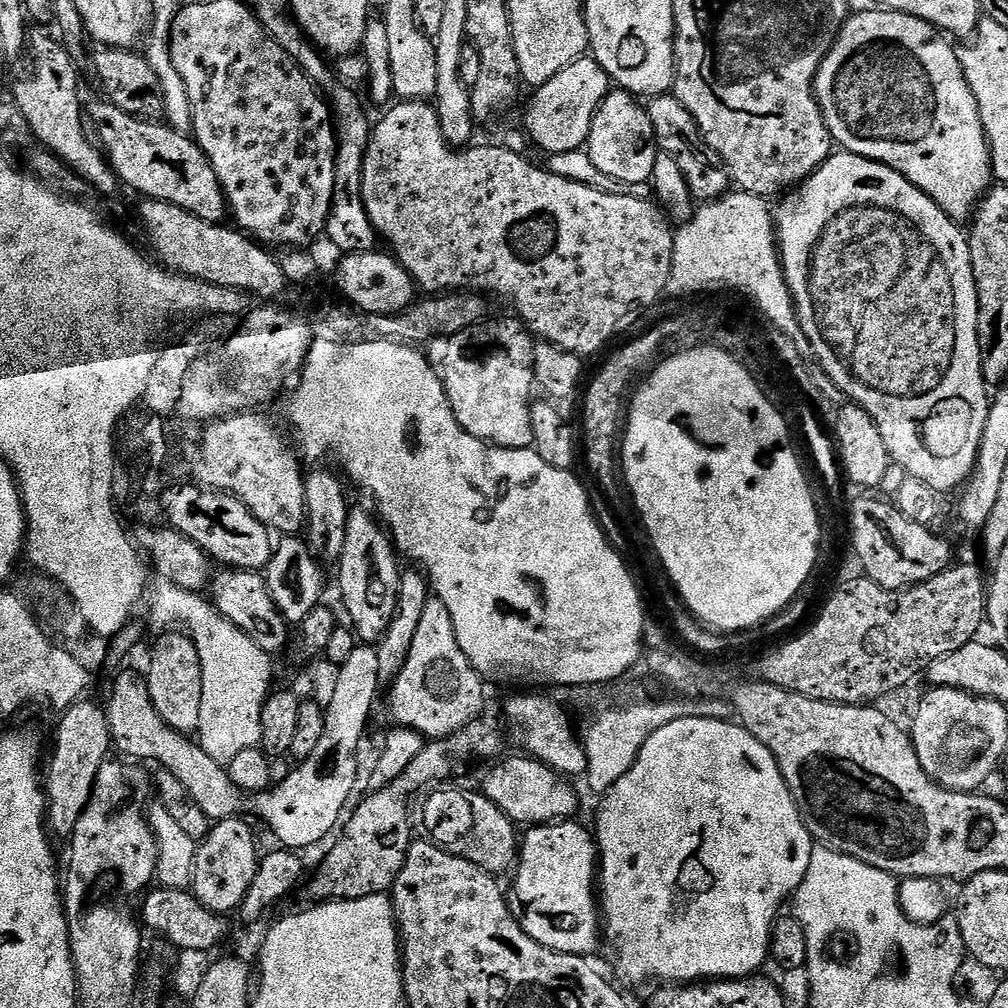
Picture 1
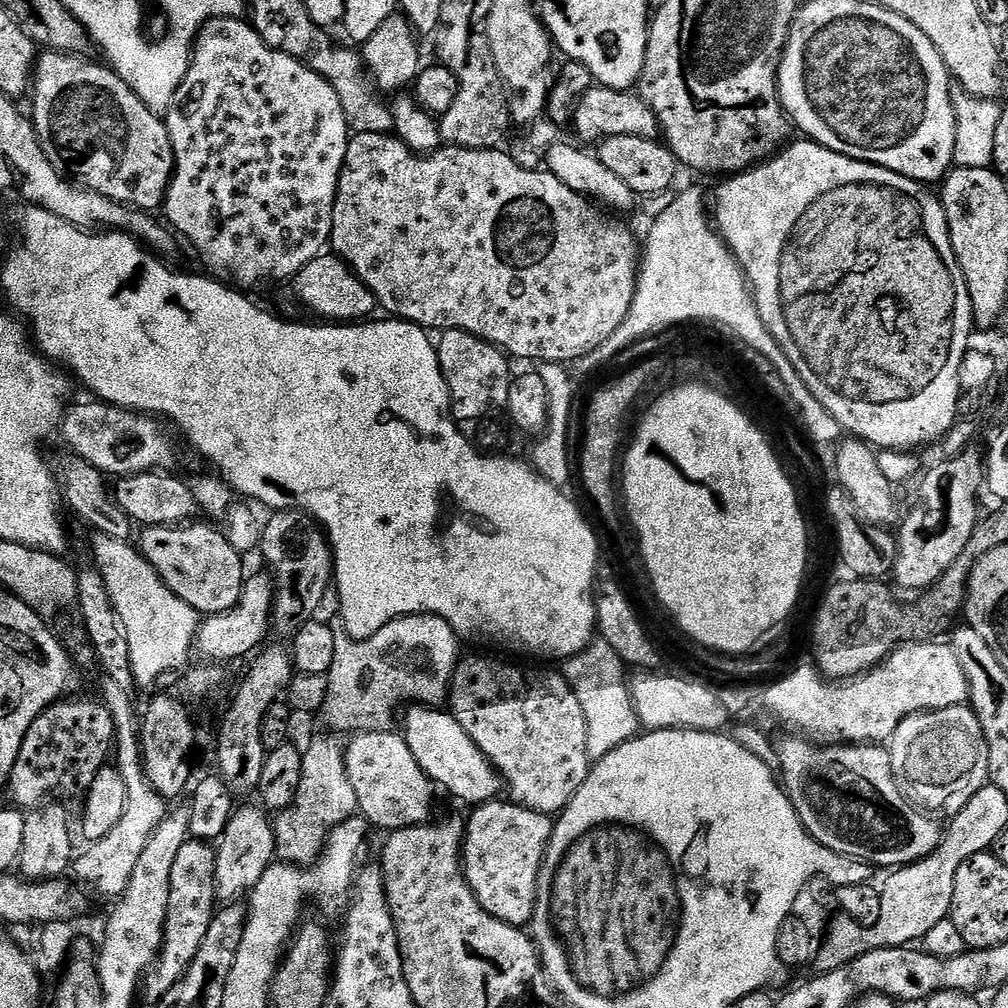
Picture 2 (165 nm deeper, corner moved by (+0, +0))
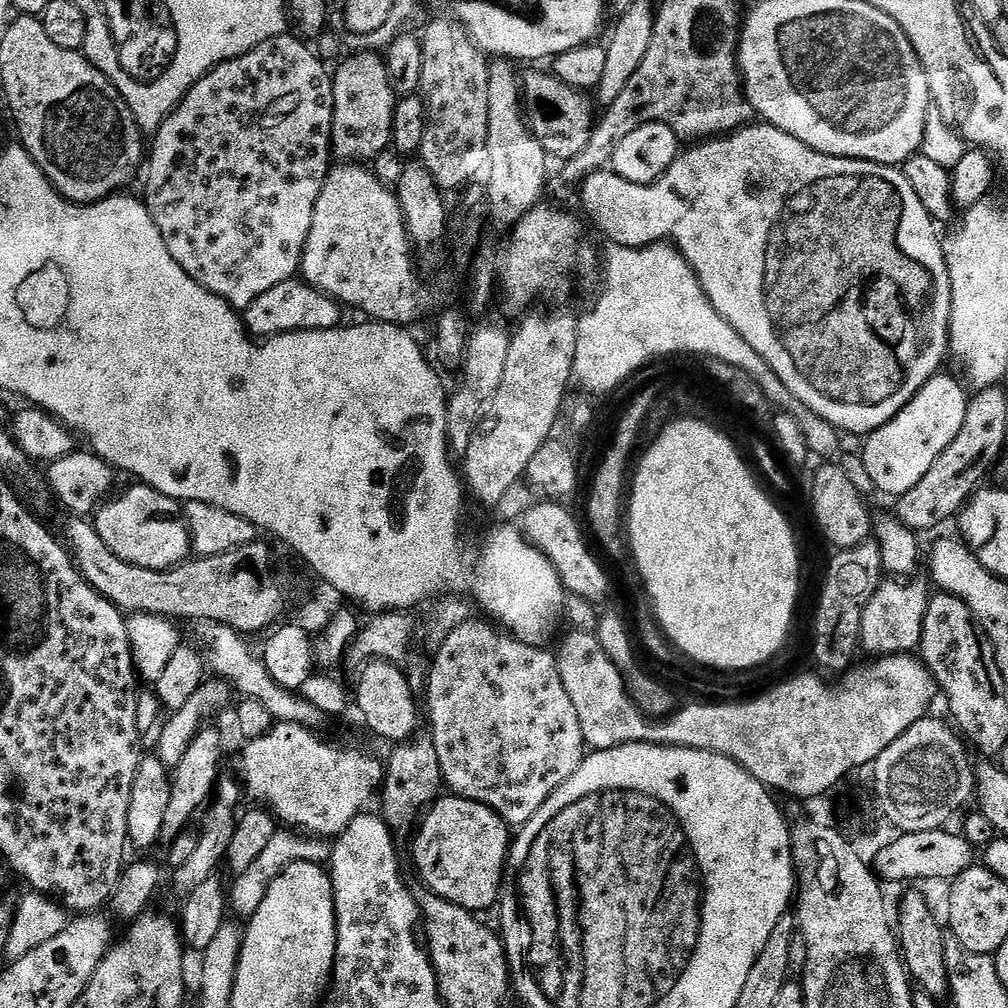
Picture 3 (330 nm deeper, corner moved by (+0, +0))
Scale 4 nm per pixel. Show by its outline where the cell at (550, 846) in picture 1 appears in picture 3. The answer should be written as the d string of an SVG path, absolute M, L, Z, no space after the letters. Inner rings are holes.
M444 794L423 813L415 832L412 860L427 891L473 914L484 914L480 912L499 901L513 833L495 810L463 796Z

